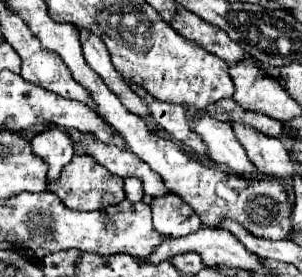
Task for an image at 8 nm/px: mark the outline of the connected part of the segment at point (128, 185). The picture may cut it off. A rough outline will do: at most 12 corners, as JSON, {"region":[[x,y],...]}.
{"region":[[137,177],[125,179],[125,197],[133,203],[143,199],[143,185]]}

